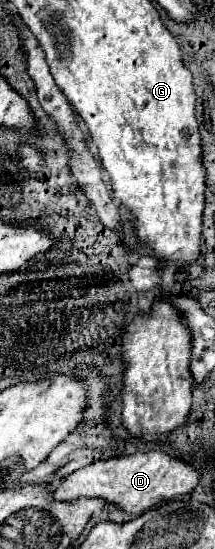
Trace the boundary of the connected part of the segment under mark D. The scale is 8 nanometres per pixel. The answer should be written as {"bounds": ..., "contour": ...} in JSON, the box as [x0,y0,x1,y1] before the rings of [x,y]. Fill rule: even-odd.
{"bounds":[53,452,199,518],"contour":[[[137,452],[133,456],[109,458],[97,464],[89,464],[81,470],[71,472],[61,480],[61,486],[53,492],[55,500],[79,500],[79,498],[101,498],[107,504],[121,508],[123,514],[135,518],[145,510],[173,500],[179,494],[189,494],[199,482],[199,472],[181,458],[163,452]]]}

